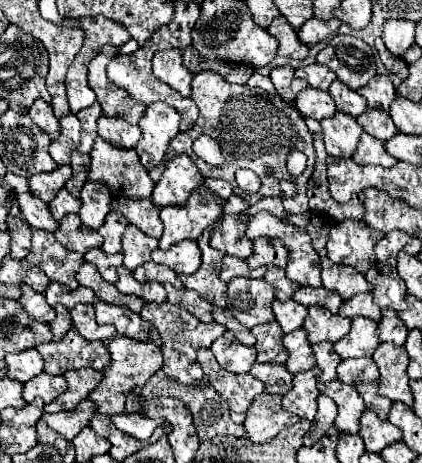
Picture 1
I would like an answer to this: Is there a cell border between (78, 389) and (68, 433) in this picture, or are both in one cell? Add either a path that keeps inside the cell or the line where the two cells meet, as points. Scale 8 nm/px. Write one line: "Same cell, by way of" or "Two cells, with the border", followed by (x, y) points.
Two cells, with the border (44, 413), (55, 414), (63, 411), (72, 411), (77, 407), (77, 405), (79, 405), (81, 401), (88, 398)

